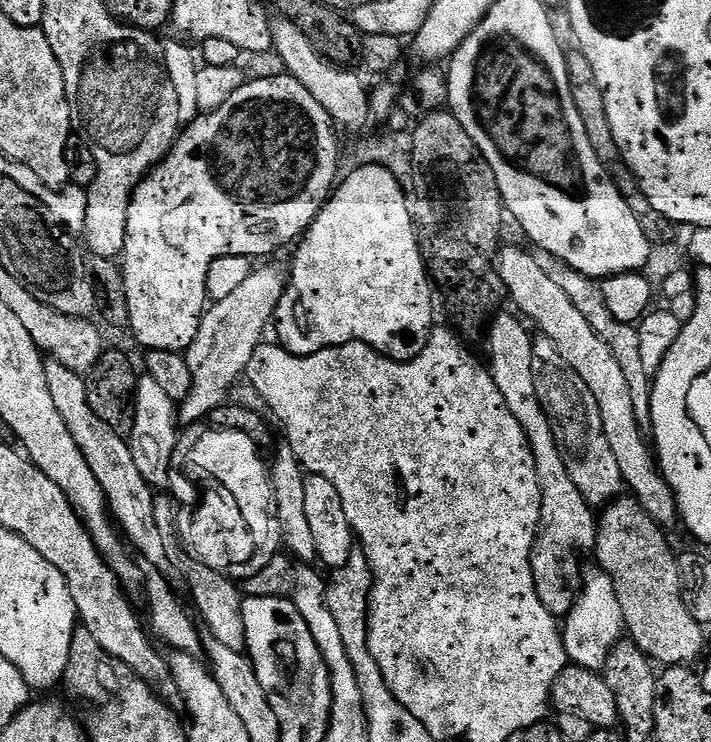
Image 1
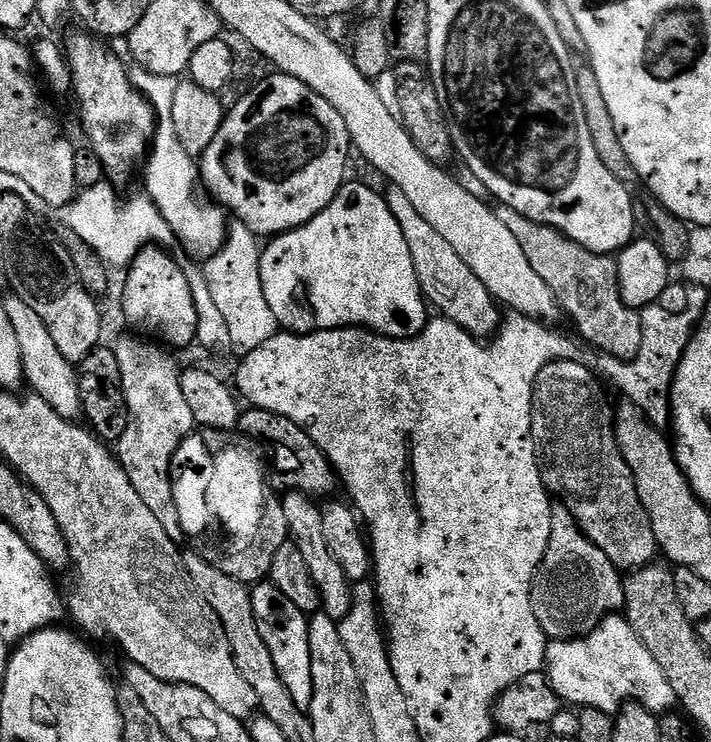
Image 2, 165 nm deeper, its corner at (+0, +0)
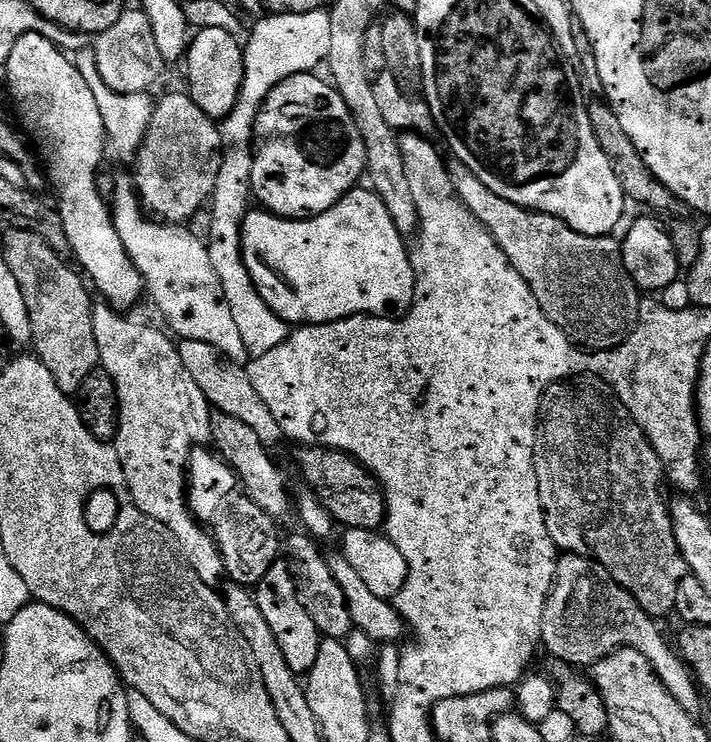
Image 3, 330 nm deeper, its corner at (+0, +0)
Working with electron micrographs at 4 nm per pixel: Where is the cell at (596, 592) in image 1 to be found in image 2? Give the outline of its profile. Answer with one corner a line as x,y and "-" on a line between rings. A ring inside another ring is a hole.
623,615
608,616
582,640
553,640
548,645
546,675
565,705
577,709
597,708
609,714
635,702
653,714
668,714
677,707
674,686
642,638
634,634

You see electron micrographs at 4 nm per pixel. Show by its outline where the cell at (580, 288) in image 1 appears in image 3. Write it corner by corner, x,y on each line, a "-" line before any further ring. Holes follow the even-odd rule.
455,158
447,161
448,177
456,191
458,199
467,206
470,214
478,218
478,222
496,239
496,245
506,254
506,258
522,274
526,286
538,298
538,306
554,326
558,326
573,344
584,350
591,350
596,354
611,353
613,348
620,347
630,338
630,334
640,321
640,306
642,293
624,265
624,249
621,241
615,235
587,236
578,234
566,222
554,218
545,212
533,212
530,208
523,208
514,202
506,202
494,190
482,186
478,178
462,162

